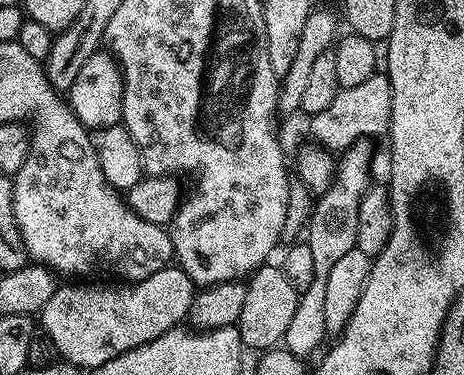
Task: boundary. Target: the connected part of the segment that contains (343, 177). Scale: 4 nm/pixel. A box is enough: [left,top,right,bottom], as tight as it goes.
[284,143,371,359]

